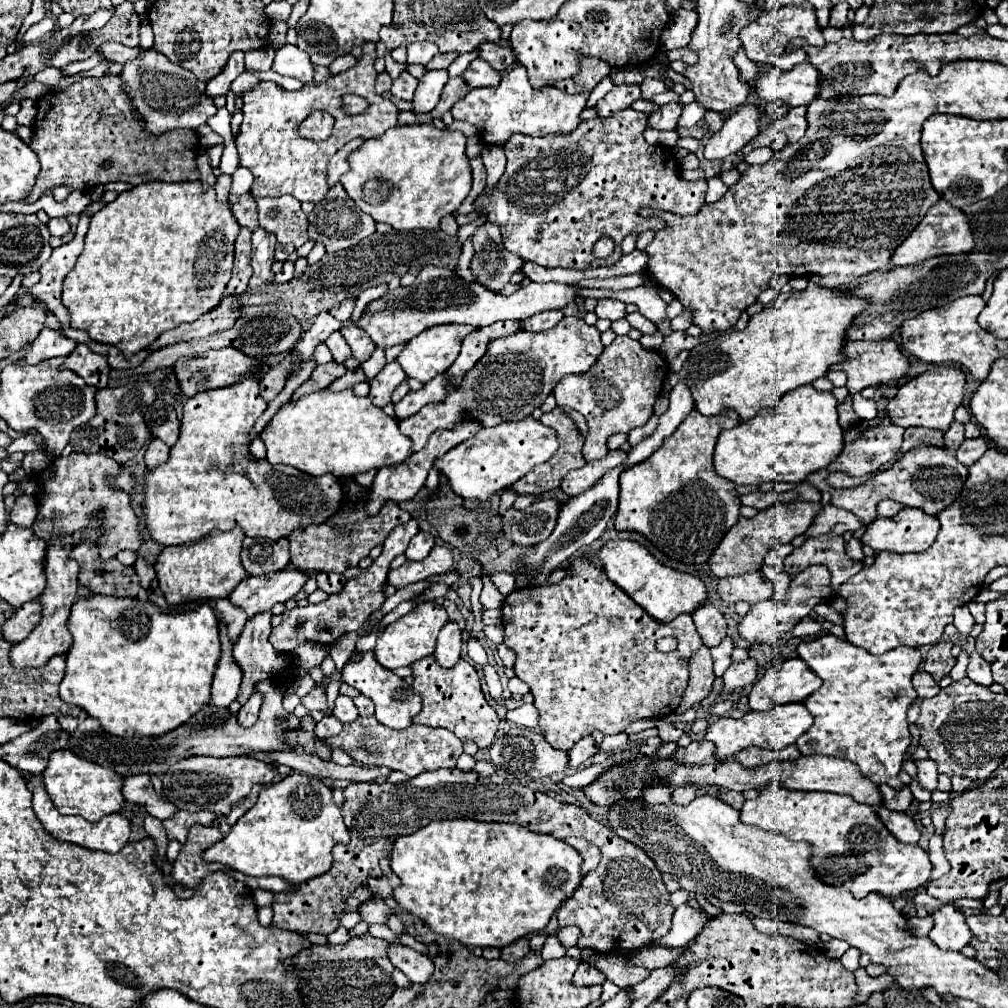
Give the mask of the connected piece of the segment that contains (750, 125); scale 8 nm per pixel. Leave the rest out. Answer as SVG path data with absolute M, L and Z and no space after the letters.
M745 106L731 118L727 118L723 128L707 140L703 156L707 160L725 160L731 154L737 154L757 134L759 134L759 112L755 106Z

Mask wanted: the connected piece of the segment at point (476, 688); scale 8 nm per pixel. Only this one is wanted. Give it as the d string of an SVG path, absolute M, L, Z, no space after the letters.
M427 656L423 660L417 660L417 664L413 664L411 668L413 668L413 680L415 680L413 688L423 696L423 710L419 712L419 716L413 718L415 724L423 724L431 728L447 728L461 742L473 740L479 748L489 748L493 744L493 738L501 720L497 712L487 704L481 692L479 676L469 662L459 660L453 668L445 670L437 666L433 656Z

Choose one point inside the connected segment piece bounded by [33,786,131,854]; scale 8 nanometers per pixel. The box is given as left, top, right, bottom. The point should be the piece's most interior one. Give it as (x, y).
(110, 834)

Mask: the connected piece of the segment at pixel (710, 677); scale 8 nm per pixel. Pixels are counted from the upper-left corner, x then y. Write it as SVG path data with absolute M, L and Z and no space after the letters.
M703 646L689 660L689 664L691 664L689 666L689 672L691 672L689 688L683 694L683 702L677 708L677 714L683 714L691 704L701 702L711 692L711 686L713 686L713 680L715 680L715 674L713 674L713 658L711 658L707 646Z

